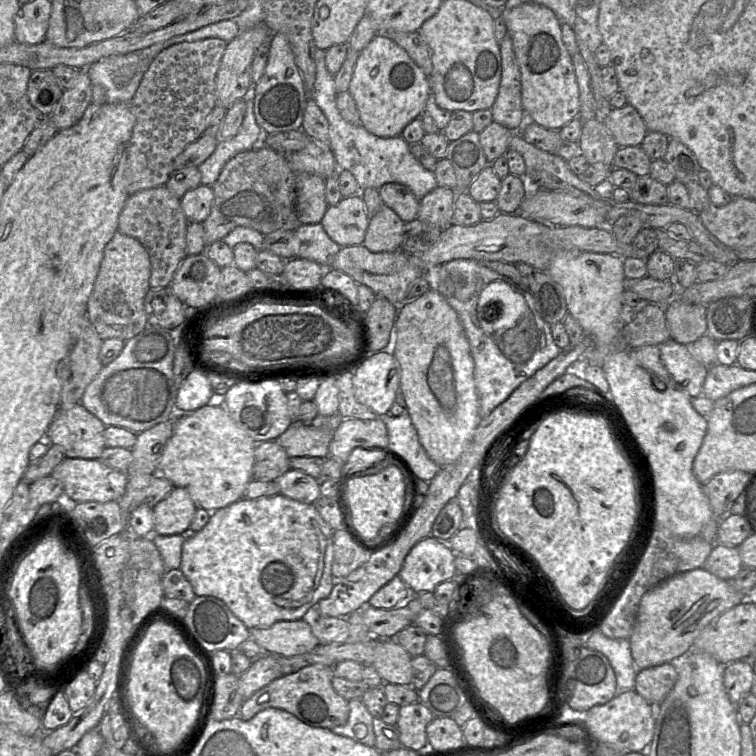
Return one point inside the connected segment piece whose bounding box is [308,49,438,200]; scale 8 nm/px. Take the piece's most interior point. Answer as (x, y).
(374, 161)

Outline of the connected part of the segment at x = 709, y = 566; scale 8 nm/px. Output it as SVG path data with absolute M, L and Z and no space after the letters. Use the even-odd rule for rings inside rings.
M715 544L703 568L722 580L733 579L743 568L738 547Z

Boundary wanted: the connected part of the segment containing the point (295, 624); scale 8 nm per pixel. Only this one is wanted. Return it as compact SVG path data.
M310 618L281 620L269 627L249 629L249 639L272 655L296 656L320 644L313 634Z

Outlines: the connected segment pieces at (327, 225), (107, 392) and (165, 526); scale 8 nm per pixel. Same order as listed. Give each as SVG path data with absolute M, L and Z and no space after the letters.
M361 194L342 198L337 205L328 206L320 223L339 246L361 245L369 224Z
M181 325L174 329L161 326L147 326L141 333L125 341L120 355L107 365L86 387L80 403L105 426L118 426L140 433L159 423L171 419L176 414L176 396L173 362L178 344L183 345Z
M175 487L154 508L154 533L160 535L190 533L197 506L187 489Z

